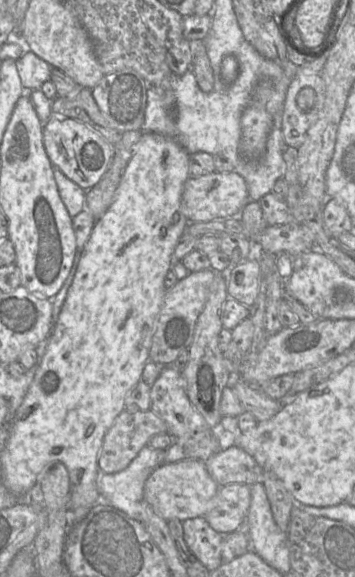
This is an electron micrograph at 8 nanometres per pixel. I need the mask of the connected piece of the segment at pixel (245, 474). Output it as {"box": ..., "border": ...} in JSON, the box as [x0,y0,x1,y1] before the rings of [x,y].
{"box":[205,446,264,486],"border":[[[231,446],[205,460],[211,477],[219,486],[234,483],[251,485],[262,483],[264,470],[254,458],[238,446]]]}

